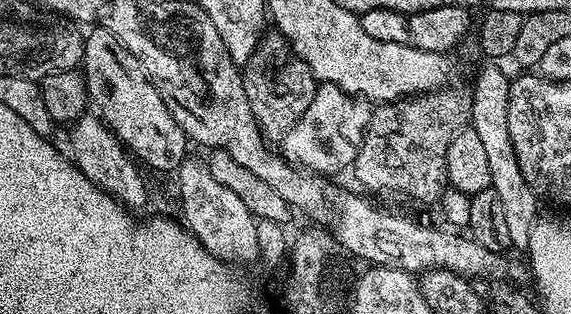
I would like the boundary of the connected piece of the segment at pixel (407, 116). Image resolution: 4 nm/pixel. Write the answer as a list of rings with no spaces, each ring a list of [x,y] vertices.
[[[453,89],[418,94],[412,98],[402,98],[400,102],[386,102],[373,110],[363,144],[351,167],[351,174],[357,177],[362,191],[370,190],[365,191],[370,195],[406,198],[421,206],[436,207],[440,203],[447,189],[447,148],[459,132],[471,126],[470,95]]]

